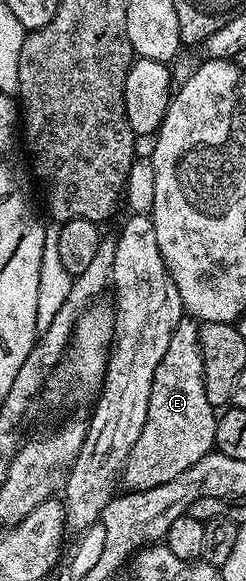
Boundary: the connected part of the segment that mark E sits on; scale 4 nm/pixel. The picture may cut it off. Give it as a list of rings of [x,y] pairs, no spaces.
[[[193,318],[181,319],[172,333],[172,341],[168,341],[164,358],[160,360],[160,365],[156,365],[156,377],[152,377],[152,397],[148,397],[147,420],[140,437],[128,453],[121,473],[121,482],[129,491],[147,491],[156,485],[172,481],[173,477],[180,477],[184,469],[192,469],[200,457],[215,450],[214,438],[219,416],[216,408],[208,401],[208,393],[204,389],[204,361],[200,353],[198,328],[199,324]]]

